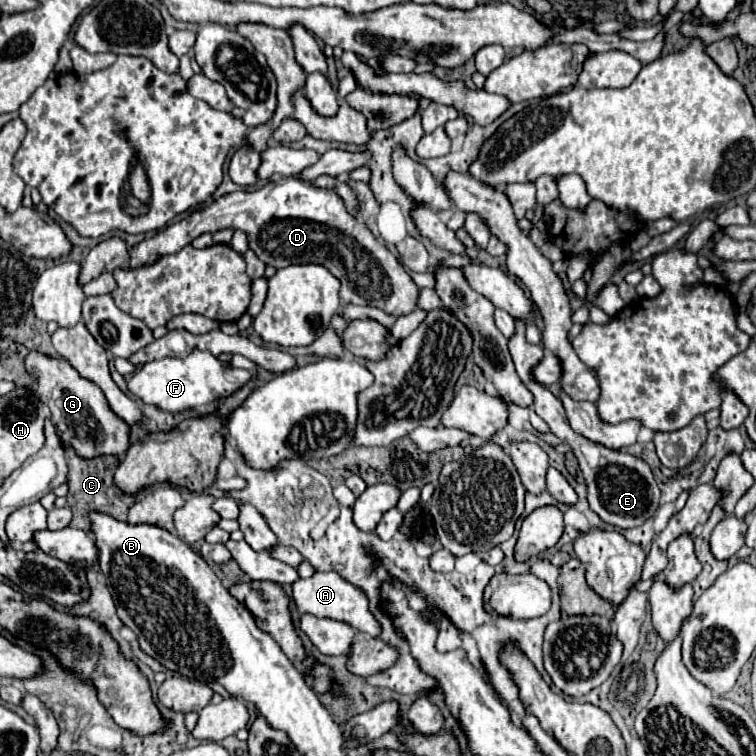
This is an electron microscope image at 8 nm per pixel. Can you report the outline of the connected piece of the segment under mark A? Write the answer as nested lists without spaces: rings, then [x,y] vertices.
[[[315,572],[311,578],[299,578],[297,582],[293,582],[293,602],[297,606],[297,610],[301,614],[313,614],[317,618],[331,618],[331,620],[339,620],[345,622],[349,626],[353,626],[355,630],[369,634],[369,636],[379,636],[381,628],[377,624],[377,620],[373,618],[373,614],[369,612],[369,602],[365,598],[365,594],[361,590],[357,590],[355,586],[347,584],[345,580],[341,580],[339,574],[335,572]]]

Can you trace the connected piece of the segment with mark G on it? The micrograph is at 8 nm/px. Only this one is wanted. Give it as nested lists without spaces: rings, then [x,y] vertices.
[[[31,352],[25,360],[25,366],[27,372],[33,374],[37,380],[35,394],[43,404],[49,406],[51,420],[57,426],[61,440],[73,446],[75,452],[79,452],[79,456],[83,458],[95,458],[103,454],[119,456],[129,448],[127,424],[123,424],[123,420],[119,420],[111,412],[103,390],[93,382],[81,378],[79,372],[75,372],[75,368],[67,364],[67,360],[49,358],[39,352]]]

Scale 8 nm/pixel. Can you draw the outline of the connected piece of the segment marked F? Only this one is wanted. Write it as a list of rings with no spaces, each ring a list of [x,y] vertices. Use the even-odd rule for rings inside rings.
[[[195,350],[185,358],[163,358],[141,366],[139,372],[127,382],[129,390],[141,398],[145,404],[155,404],[169,412],[181,412],[187,408],[203,406],[215,402],[219,396],[229,396],[251,380],[251,372],[243,368],[233,368],[221,362],[217,356],[205,350]]]

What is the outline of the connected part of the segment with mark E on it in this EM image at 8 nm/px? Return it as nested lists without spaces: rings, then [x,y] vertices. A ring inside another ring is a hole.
[[[515,322],[517,324],[517,332],[515,336],[509,340],[509,348],[511,348],[511,356],[515,362],[515,370],[521,378],[521,382],[527,386],[527,390],[535,396],[533,402],[533,410],[549,424],[551,432],[561,438],[561,442],[567,442],[577,460],[579,466],[583,470],[585,476],[585,484],[587,484],[587,498],[589,498],[589,506],[591,510],[605,522],[617,528],[635,528],[641,526],[645,520],[649,520],[655,510],[659,508],[659,498],[661,498],[661,490],[653,478],[653,472],[649,468],[649,464],[637,456],[619,452],[619,450],[611,450],[605,448],[597,442],[587,440],[583,434],[573,432],[567,416],[565,416],[565,408],[561,404],[561,400],[543,384],[539,384],[533,378],[533,368],[543,360],[543,348],[541,346],[531,346],[525,340],[525,324],[523,322]]]

